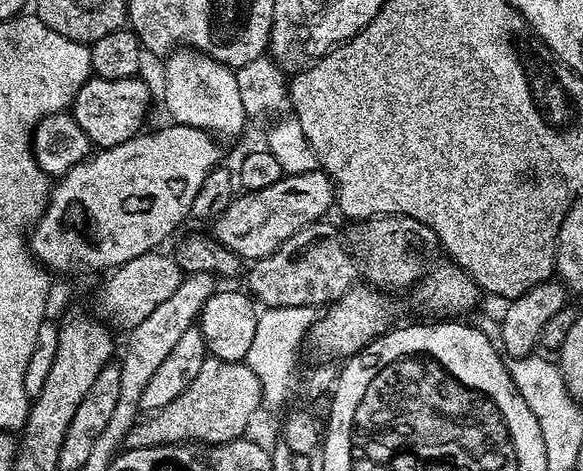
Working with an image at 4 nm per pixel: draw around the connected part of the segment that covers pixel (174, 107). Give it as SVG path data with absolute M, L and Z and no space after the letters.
M189 47L175 48L165 61L166 109L177 124L203 129L219 138L234 137L245 127L248 114L240 97L236 72L229 65L221 65L207 53Z

